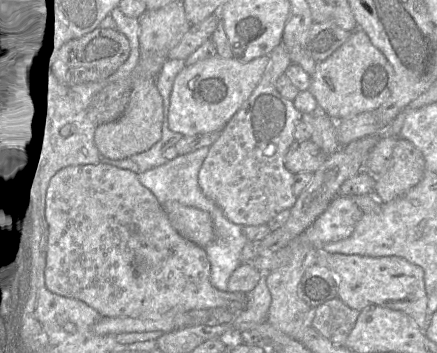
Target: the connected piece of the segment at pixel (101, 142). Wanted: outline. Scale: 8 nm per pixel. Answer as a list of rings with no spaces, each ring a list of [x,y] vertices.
[[[138,79],[132,86],[129,101],[123,114],[113,122],[96,127],[94,132],[95,146],[102,157],[114,160],[142,153],[160,140],[162,117],[162,98],[157,91],[155,80]]]

